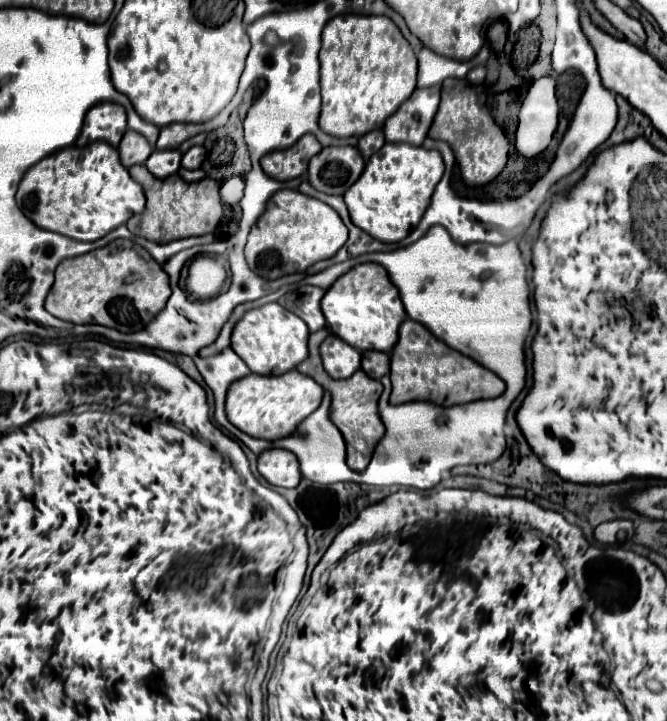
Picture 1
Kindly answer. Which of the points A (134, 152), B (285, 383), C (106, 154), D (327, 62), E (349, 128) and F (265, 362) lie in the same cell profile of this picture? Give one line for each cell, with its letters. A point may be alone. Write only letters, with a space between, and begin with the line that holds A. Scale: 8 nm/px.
A
B
C
D E
F

